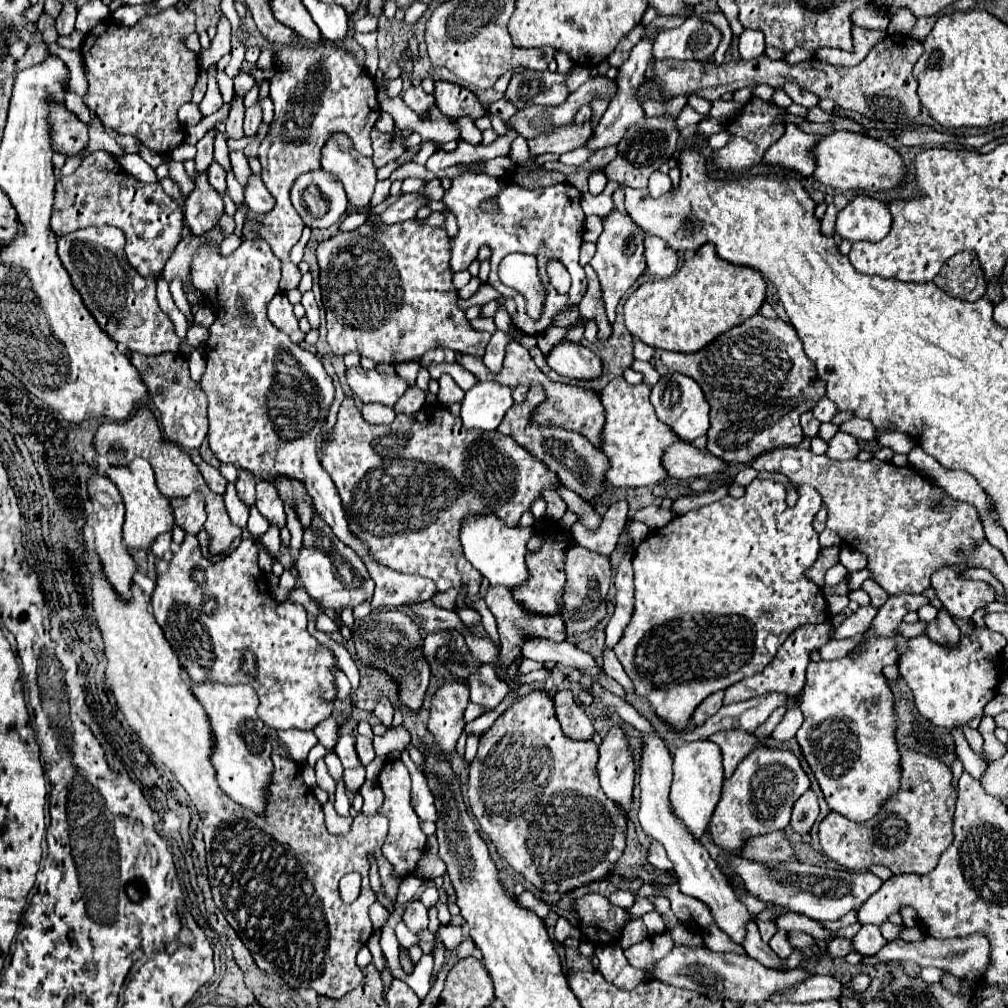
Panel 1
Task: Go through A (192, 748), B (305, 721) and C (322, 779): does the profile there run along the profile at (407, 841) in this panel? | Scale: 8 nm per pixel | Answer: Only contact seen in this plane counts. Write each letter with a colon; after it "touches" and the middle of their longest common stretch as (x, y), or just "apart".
A: touches (384, 843)
B: apart
C: apart

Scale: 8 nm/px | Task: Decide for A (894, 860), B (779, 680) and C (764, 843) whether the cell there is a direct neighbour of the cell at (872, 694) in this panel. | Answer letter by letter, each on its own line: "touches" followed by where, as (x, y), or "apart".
A: touches (881, 802)
B: touches (805, 677)
C: apart

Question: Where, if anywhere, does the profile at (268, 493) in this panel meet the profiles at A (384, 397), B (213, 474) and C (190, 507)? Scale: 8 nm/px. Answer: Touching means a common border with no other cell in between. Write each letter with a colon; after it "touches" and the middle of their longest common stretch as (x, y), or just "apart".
A: apart
B: apart
C: apart

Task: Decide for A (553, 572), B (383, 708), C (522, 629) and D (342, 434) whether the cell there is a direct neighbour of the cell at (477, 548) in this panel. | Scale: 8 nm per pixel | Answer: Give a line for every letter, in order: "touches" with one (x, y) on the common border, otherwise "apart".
A: touches (528, 572)
B: apart
C: touches (502, 585)
D: touches (461, 542)

